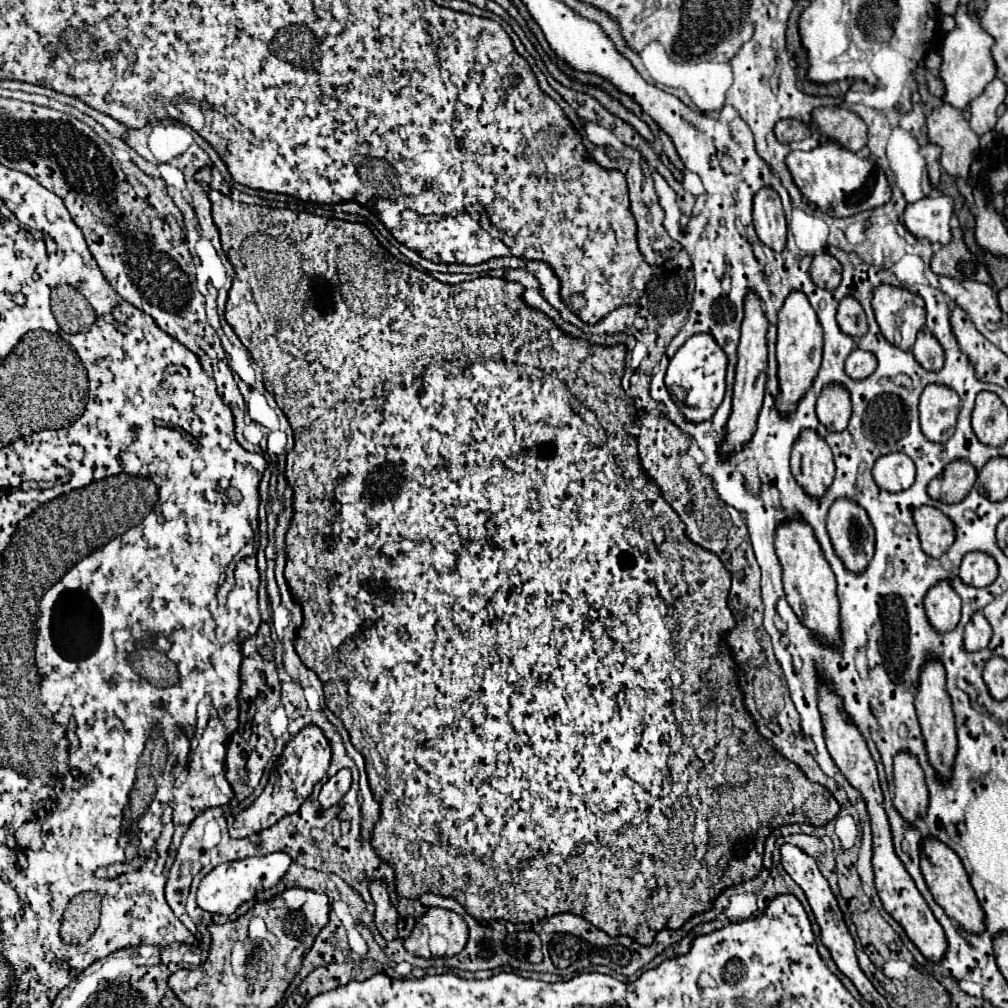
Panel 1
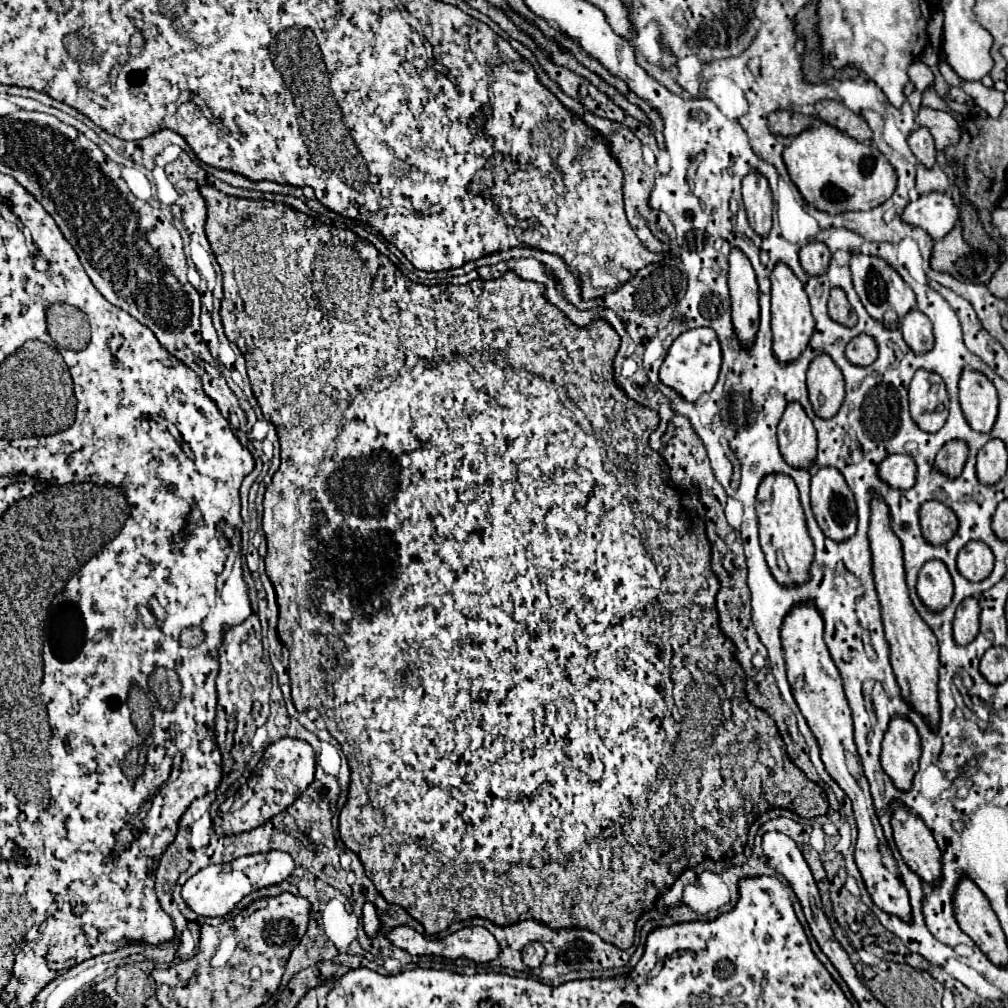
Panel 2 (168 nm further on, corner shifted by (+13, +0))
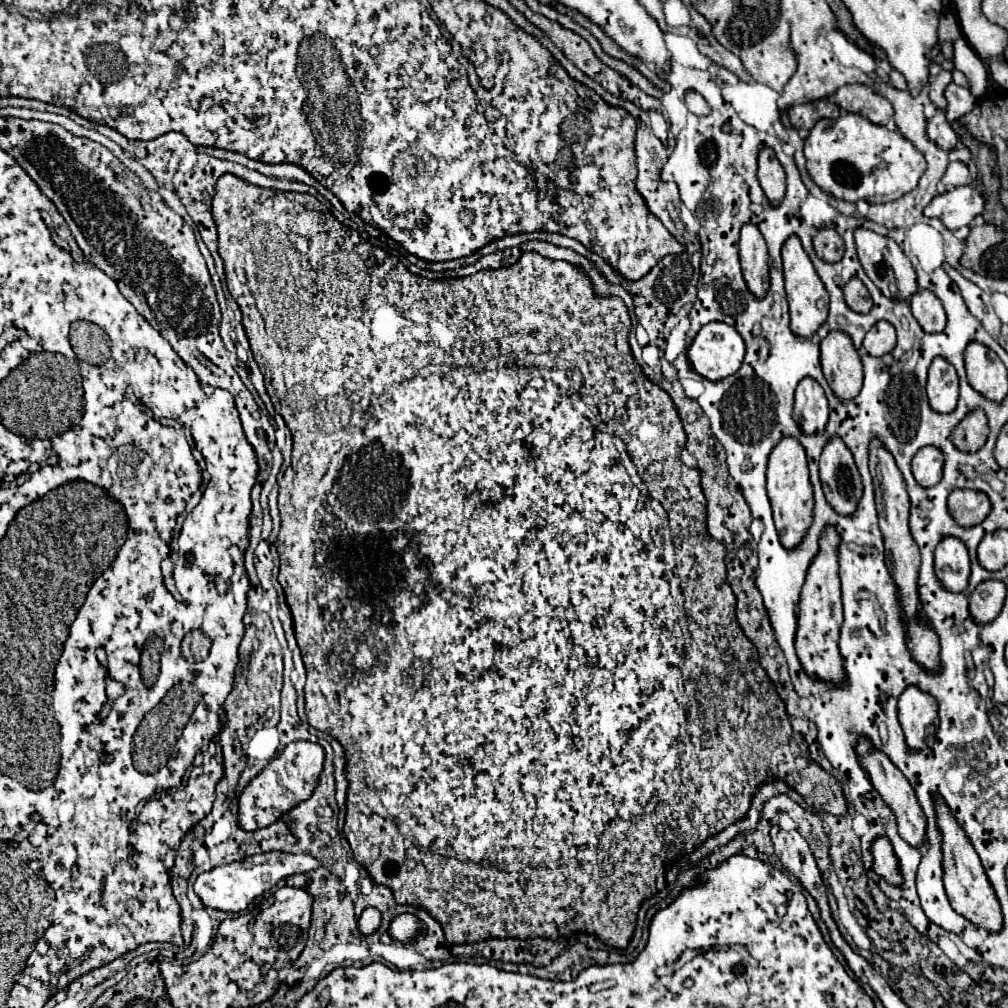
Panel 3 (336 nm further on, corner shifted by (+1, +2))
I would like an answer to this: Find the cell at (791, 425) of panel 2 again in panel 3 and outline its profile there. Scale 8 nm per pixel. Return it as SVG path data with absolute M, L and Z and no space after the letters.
M802 378L796 388L794 420L806 432L814 434L828 422L828 400L822 386L814 378Z

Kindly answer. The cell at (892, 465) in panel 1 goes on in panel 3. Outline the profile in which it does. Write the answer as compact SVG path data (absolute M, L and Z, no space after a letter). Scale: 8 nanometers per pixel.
M924 446L912 460L912 472L920 486L936 486L942 480L944 454L936 446Z

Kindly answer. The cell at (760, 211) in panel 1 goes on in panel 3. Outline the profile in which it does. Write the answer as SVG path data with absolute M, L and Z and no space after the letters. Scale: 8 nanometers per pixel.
M768 146L762 148L758 154L758 180L764 194L772 198L772 202L780 202L780 198L784 198L786 174L774 150Z

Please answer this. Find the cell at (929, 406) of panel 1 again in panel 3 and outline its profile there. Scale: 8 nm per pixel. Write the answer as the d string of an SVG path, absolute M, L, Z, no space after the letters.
M934 358L928 370L928 400L936 412L952 412L958 402L956 368L946 358Z

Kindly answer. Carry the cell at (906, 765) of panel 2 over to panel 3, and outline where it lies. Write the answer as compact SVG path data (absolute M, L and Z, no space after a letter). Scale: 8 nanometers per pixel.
M908 686L898 700L898 718L908 746L922 750L932 740L932 734L936 734L938 704L930 692Z

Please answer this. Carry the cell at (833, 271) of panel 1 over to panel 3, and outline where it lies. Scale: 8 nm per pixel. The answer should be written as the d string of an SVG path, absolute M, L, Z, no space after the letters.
M820 228L814 236L814 250L826 262L838 262L844 256L844 240L832 228Z

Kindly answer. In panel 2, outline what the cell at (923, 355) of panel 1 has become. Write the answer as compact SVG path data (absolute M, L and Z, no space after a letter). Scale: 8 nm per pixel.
M912 310L904 320L898 324L904 342L912 348L914 354L926 354L934 346L934 336L932 336L932 324L930 320L920 312Z

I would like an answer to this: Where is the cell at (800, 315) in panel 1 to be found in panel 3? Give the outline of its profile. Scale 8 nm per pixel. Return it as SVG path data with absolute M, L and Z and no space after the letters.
M790 236L784 246L782 246L782 262L784 262L784 280L786 280L786 294L788 294L788 304L790 304L790 318L792 318L792 332L802 336L802 338L810 338L826 320L828 316L828 292L814 268L814 264L810 262L808 254L804 252L798 236Z

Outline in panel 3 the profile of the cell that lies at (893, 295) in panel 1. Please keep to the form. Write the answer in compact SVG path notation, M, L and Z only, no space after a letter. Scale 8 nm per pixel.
M856 228L854 230L854 240L856 240L856 248L858 248L858 258L862 268L866 270L866 274L870 276L870 280L888 296L896 296L896 298L904 298L908 300L912 294L916 294L918 284L916 284L916 272L910 264L910 260L906 258L906 254L900 250L900 246L882 234L876 234L872 230L866 228Z

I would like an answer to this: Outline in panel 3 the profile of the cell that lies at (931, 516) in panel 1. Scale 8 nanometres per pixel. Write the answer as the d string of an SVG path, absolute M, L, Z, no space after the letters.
M954 490L948 498L948 506L960 526L976 526L992 512L990 498L978 490Z

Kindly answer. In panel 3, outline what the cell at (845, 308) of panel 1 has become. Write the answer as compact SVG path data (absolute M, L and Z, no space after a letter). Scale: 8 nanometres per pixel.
M852 278L846 288L844 288L844 298L846 298L846 304L860 312L860 314L868 314L868 310L872 308L872 298L866 290L866 286L862 284L860 278Z

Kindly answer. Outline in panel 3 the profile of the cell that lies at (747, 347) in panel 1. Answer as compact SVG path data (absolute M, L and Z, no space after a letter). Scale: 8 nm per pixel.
M744 224L740 230L740 264L742 274L756 296L764 296L768 290L768 248L764 236L756 224Z

